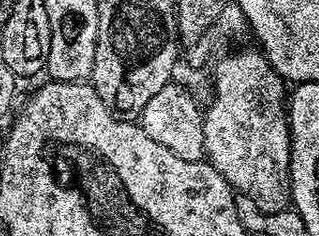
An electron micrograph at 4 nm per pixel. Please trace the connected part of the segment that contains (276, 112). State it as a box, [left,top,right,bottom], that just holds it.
[203,49,290,212]

